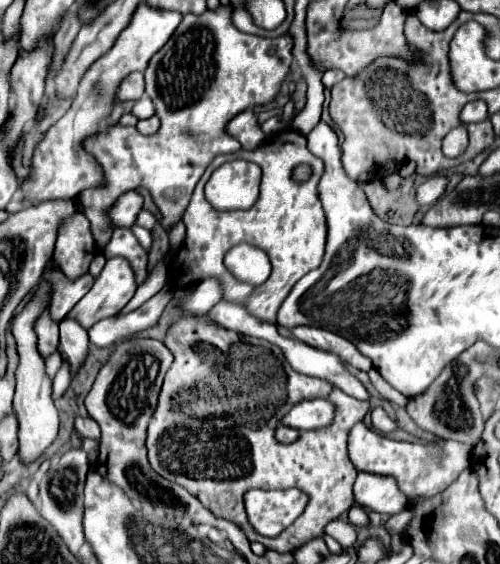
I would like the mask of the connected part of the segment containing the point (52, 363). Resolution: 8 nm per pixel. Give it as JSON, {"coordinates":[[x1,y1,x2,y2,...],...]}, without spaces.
{"coordinates":[[58,352,53,353,47,360,45,360,46,364,46,372,47,375,53,379,56,373,58,372,62,363,62,358]]}

